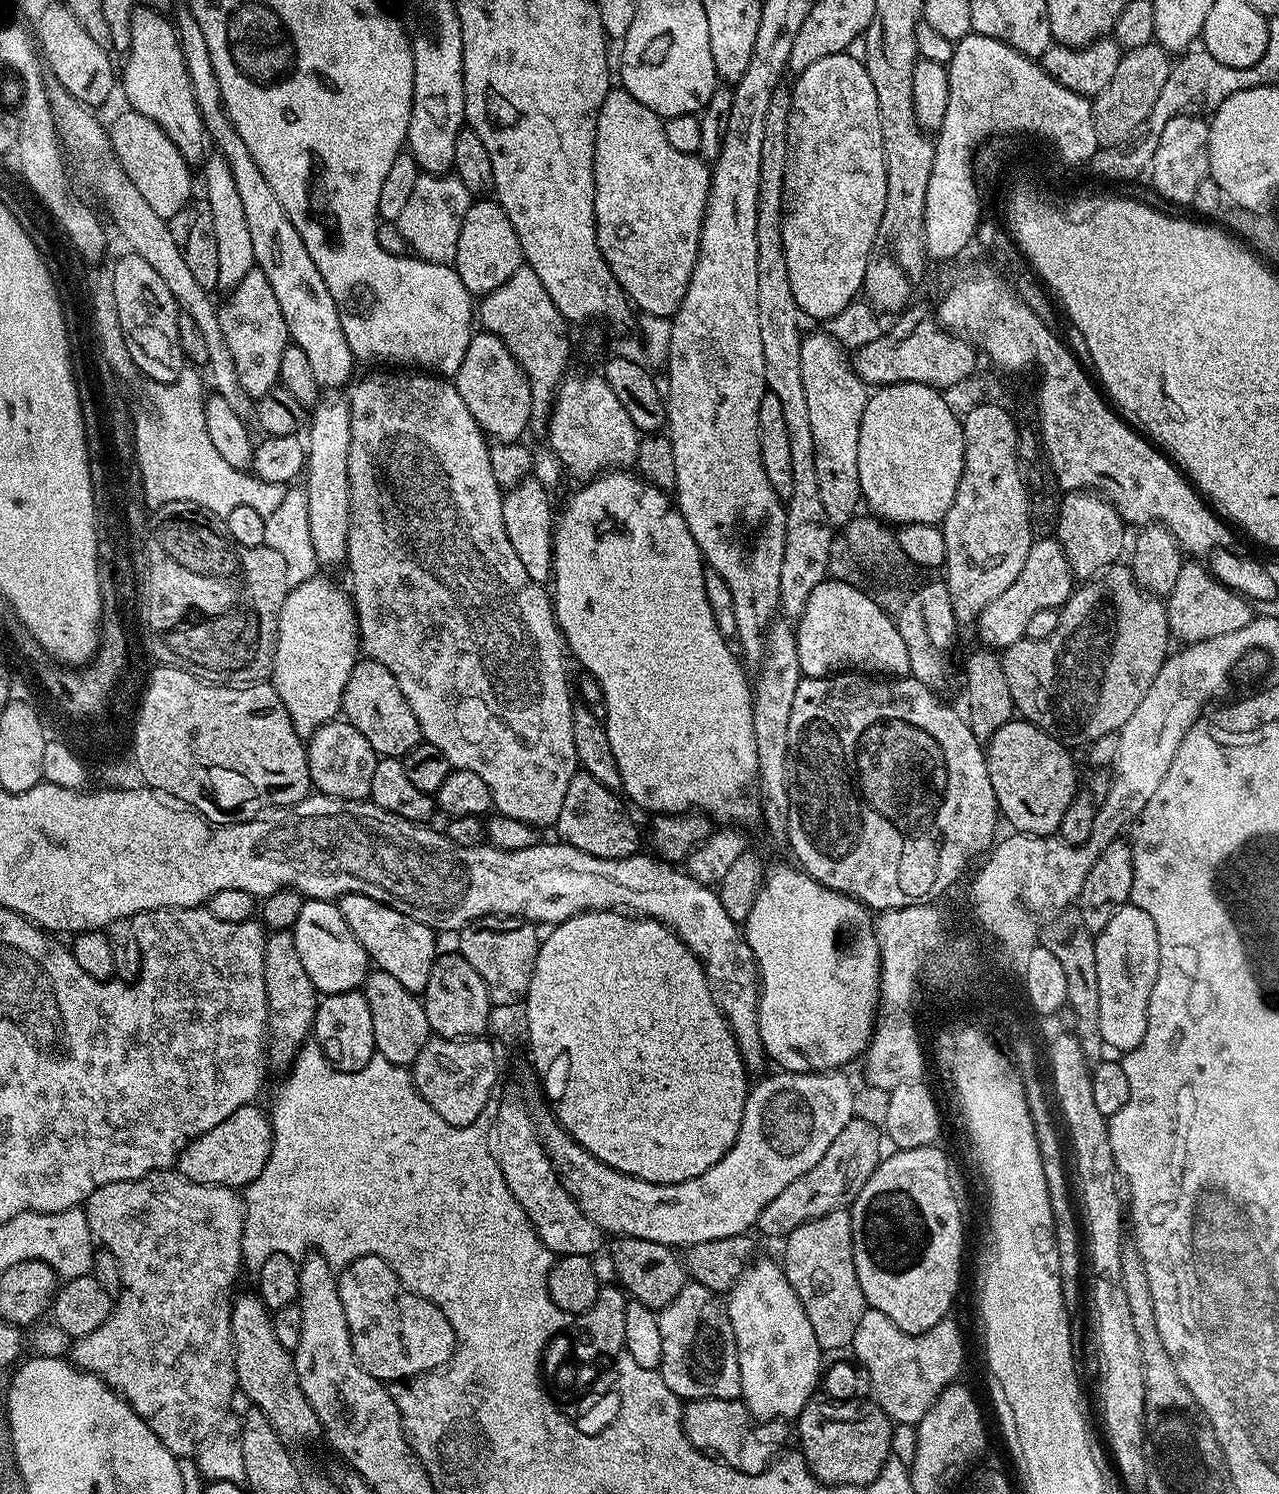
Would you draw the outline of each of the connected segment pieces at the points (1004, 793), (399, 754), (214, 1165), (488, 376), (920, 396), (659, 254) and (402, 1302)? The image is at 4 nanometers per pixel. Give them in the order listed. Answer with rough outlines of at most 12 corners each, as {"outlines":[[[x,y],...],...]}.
{"outlines":[[[1007,720],[986,741],[999,815],[1059,833],[1076,764],[1051,732]],[[361,659],[342,716],[380,758],[422,740],[394,674]],[[244,1104],[180,1151],[191,1184],[247,1188],[272,1153],[269,1113]],[[499,337],[466,346],[454,383],[485,437],[529,431],[530,382]],[[877,387],[858,482],[881,521],[939,525],[964,426],[939,388]],[[616,86],[596,245],[641,313],[688,289],[712,174]],[[381,1256],[339,1273],[358,1362],[407,1382],[452,1359],[442,1310]]]}

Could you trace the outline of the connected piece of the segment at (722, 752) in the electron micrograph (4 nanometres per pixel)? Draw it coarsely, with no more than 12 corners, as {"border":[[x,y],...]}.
{"border":[[667,491],[559,509],[550,595],[648,814],[761,815],[754,688]]}

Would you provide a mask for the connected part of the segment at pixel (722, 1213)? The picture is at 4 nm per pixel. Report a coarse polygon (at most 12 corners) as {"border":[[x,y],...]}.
{"border":[[843,1071],[751,1085],[734,1146],[655,1184],[538,1131],[601,1232],[743,1236],[846,1130]]}

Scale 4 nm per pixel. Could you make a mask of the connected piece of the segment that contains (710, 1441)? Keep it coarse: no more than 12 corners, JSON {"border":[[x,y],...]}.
{"border":[[743,1399],[689,1400],[695,1448],[753,1476],[781,1455],[788,1432],[757,1422]]}

